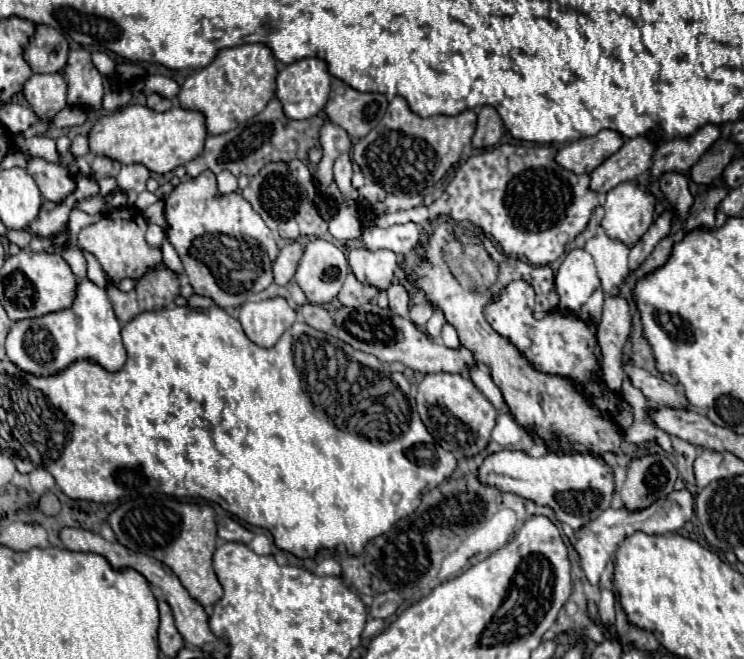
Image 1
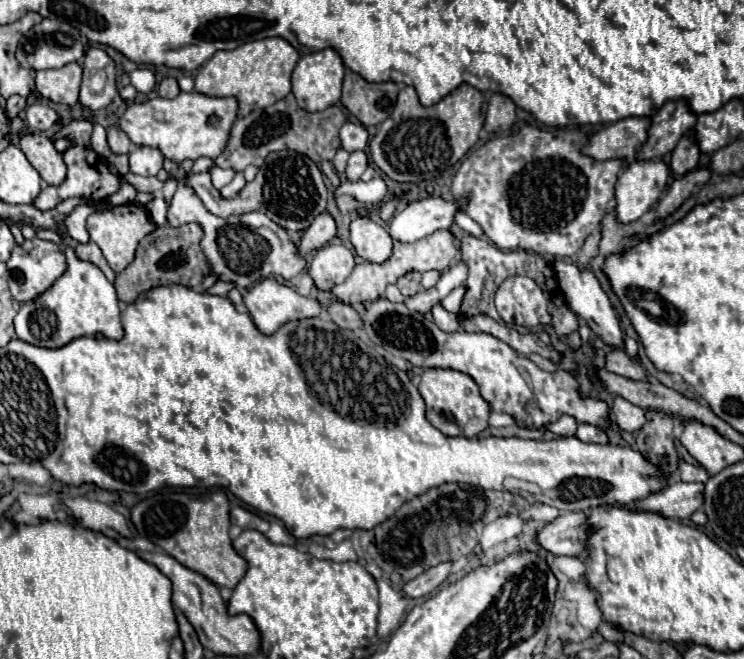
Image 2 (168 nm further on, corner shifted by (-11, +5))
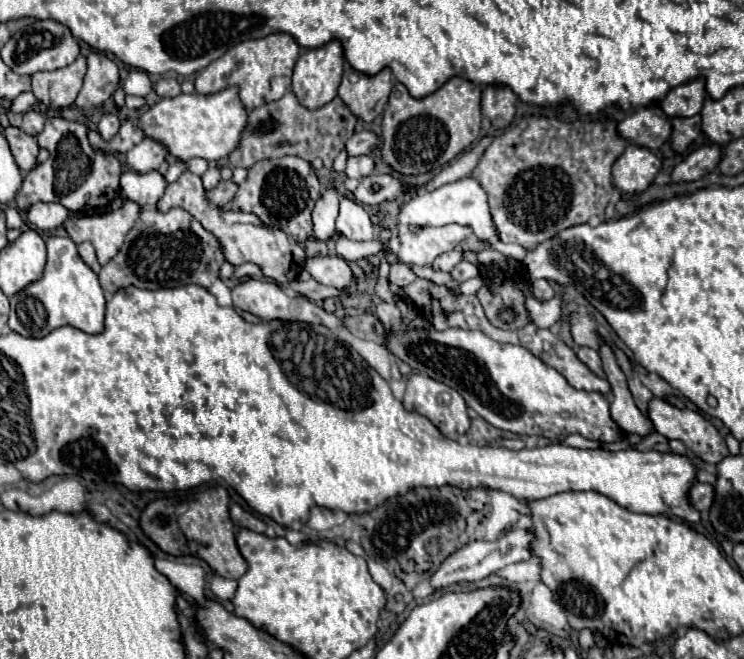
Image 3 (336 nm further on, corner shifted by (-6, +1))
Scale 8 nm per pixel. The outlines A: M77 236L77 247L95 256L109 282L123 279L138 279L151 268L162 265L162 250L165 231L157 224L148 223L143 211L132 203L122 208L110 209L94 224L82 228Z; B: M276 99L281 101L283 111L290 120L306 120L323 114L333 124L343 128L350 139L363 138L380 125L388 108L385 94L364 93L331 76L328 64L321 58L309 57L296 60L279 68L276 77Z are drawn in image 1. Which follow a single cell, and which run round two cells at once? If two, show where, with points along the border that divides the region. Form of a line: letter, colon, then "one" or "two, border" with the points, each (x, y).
A: two, border (148, 223), (145, 239), (151, 245), (159, 248)
B: two, border (332, 77), (328, 95), (323, 113)

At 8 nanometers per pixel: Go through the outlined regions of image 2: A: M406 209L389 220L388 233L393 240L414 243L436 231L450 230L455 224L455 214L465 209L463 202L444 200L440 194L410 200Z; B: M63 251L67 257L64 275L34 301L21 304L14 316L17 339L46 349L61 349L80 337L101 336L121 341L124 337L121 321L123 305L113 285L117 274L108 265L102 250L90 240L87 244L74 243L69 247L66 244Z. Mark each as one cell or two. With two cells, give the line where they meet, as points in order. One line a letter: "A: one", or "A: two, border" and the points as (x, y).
A: one
B: two, border (72, 245), (73, 252), (79, 258), (91, 262), (112, 282)

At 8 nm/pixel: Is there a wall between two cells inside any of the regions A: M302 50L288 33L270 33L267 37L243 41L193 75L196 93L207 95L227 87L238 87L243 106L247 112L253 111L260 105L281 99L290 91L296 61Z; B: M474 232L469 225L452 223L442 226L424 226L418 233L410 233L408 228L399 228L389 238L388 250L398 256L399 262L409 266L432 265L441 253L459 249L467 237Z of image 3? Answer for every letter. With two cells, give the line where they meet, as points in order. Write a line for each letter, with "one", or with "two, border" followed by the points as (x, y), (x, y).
A: one
B: one

